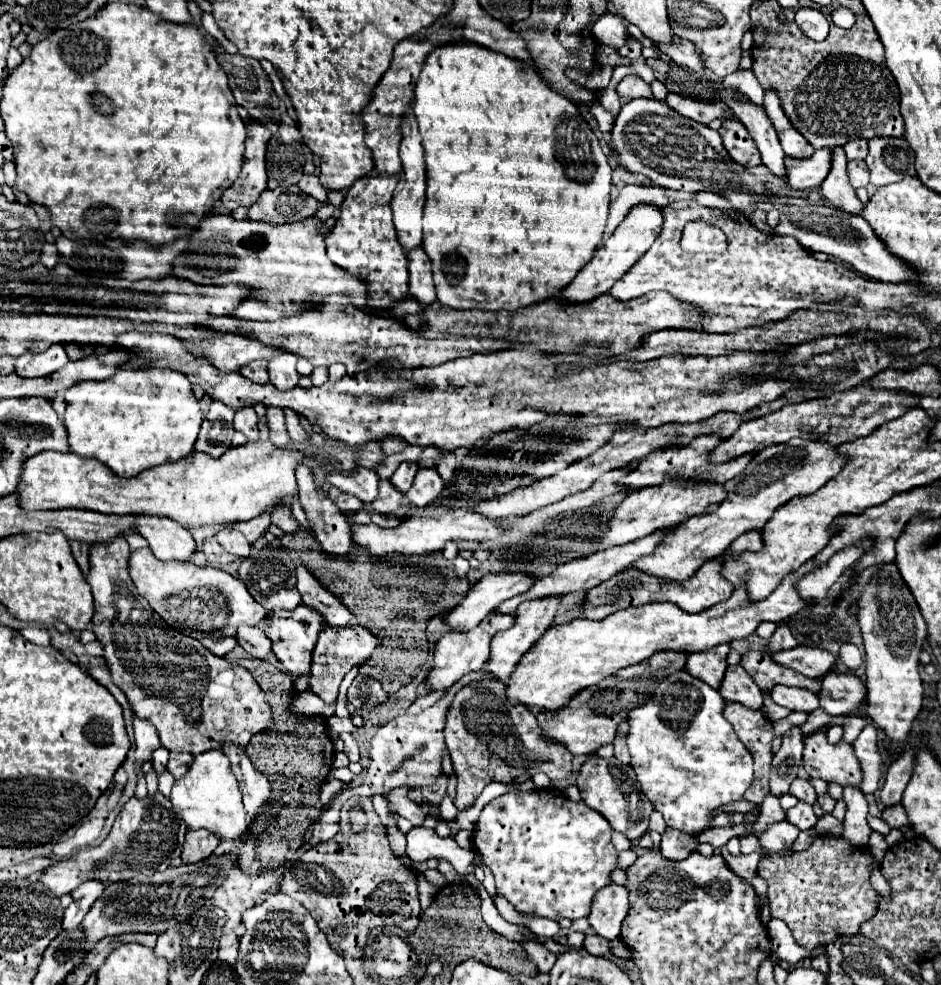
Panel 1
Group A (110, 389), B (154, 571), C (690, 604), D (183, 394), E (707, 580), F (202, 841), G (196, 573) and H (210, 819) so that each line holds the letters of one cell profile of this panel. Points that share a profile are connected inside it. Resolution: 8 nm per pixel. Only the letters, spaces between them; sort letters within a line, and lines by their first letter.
A D
B G
C E
F
H

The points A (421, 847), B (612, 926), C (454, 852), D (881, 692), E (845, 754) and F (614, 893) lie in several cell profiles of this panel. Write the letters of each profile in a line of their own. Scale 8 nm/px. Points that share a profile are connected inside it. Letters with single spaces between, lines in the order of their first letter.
A C
B F
D
E

